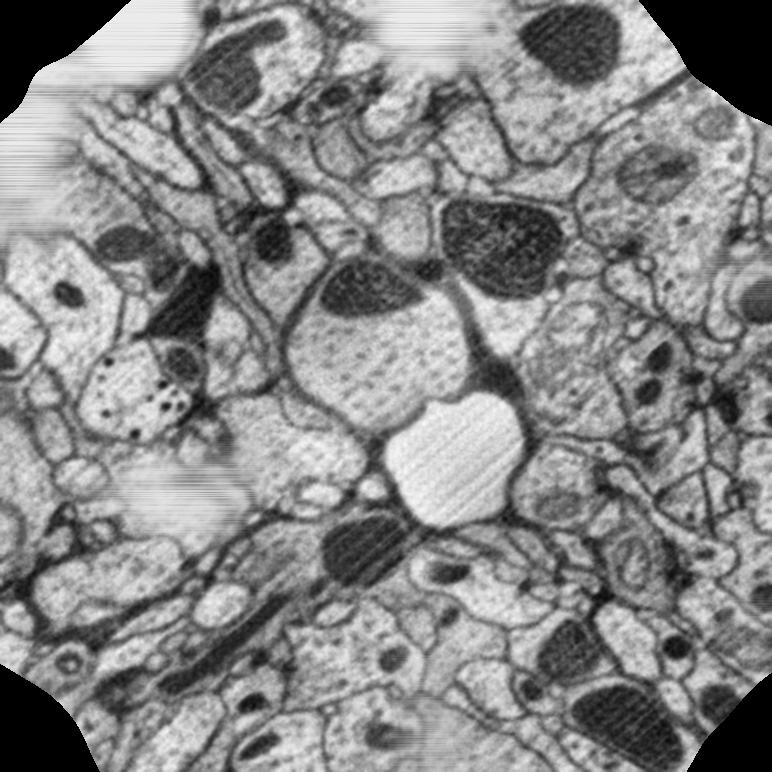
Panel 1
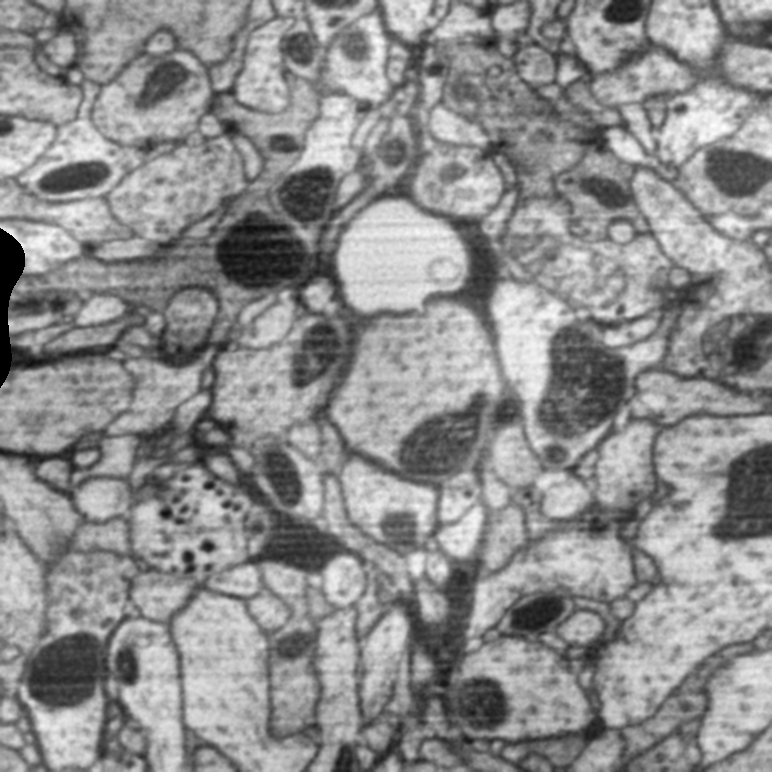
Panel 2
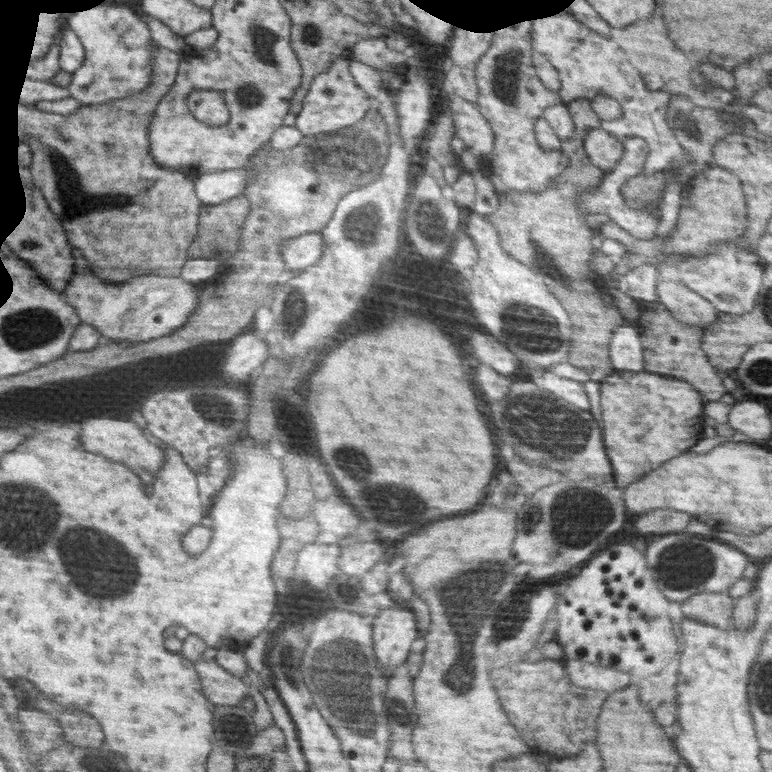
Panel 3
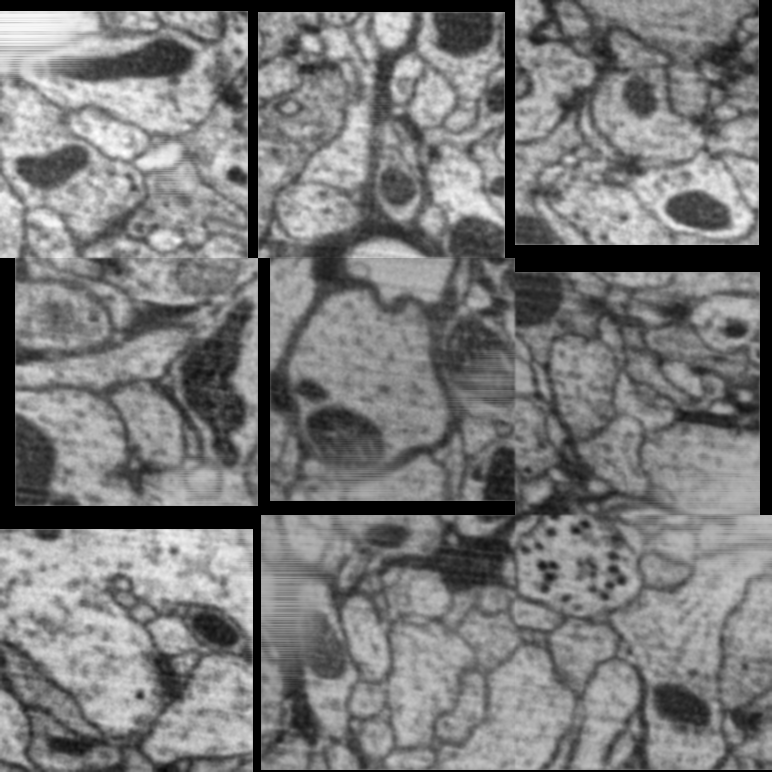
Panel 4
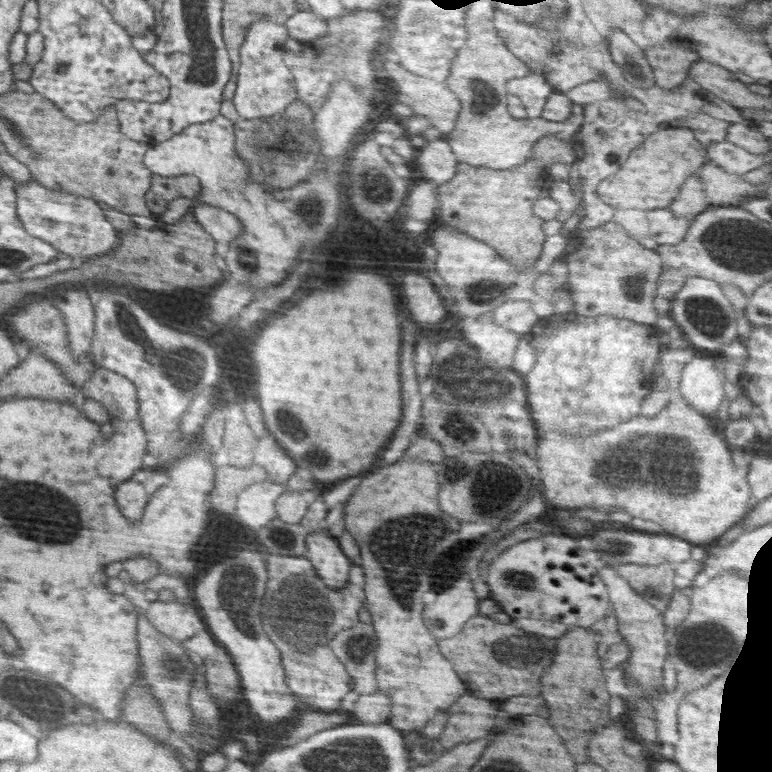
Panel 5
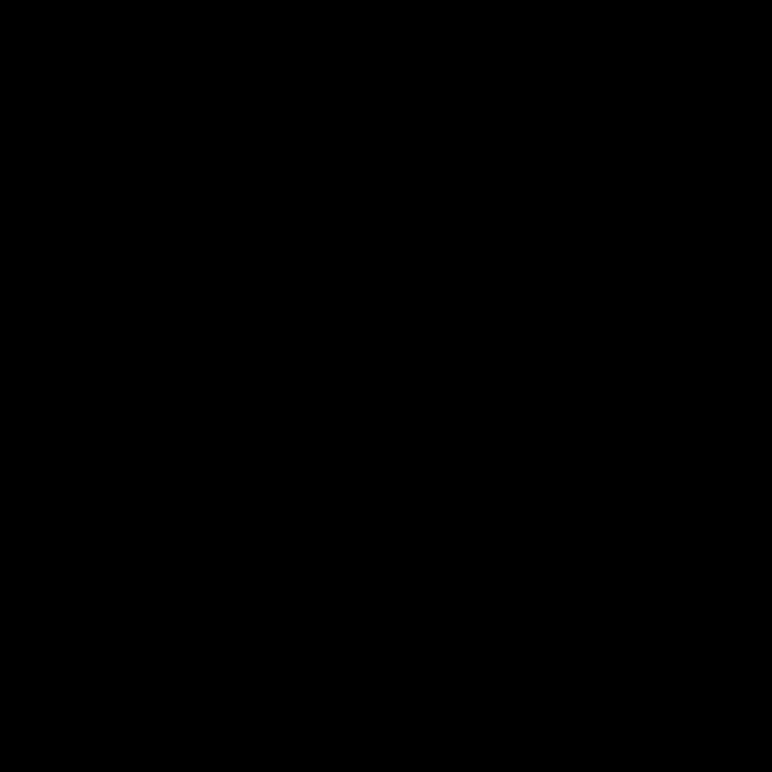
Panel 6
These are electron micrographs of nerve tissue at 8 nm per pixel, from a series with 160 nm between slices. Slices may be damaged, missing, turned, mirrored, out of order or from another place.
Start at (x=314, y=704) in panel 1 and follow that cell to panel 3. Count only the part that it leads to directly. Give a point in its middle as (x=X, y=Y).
(x=689, y=308)

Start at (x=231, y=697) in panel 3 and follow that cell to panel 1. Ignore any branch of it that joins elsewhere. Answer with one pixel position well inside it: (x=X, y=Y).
(x=354, y=56)

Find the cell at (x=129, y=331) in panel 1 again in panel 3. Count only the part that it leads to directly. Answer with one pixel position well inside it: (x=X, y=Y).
(x=589, y=676)

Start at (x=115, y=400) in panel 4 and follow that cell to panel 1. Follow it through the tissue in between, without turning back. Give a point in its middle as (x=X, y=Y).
(x=465, y=133)

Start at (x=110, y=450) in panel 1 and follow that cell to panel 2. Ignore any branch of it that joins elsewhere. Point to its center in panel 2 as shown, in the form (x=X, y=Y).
(x=159, y=388)

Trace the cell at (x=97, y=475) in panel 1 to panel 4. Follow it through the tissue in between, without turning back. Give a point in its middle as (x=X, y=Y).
(x=680, y=545)

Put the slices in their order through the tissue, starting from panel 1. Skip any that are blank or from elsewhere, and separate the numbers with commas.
1, 2, 4, 3, 5

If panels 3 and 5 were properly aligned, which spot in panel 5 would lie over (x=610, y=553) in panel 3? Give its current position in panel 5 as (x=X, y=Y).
(x=535, y=531)

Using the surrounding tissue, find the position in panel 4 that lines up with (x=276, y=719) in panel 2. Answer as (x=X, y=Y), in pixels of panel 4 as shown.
(x=470, y=747)

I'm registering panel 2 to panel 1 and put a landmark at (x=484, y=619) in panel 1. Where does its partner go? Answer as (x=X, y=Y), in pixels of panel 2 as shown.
(x=311, y=126)

